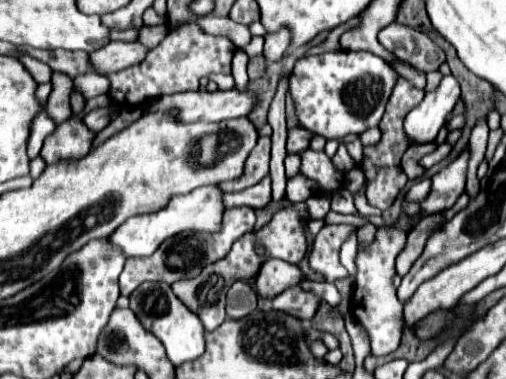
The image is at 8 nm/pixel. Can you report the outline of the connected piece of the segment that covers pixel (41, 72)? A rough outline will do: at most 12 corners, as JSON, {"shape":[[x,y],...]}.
{"shape":[[20,58],[24,68],[30,70],[38,84],[46,84],[52,78],[44,62],[34,58]]}

